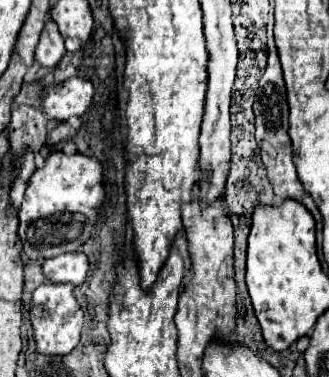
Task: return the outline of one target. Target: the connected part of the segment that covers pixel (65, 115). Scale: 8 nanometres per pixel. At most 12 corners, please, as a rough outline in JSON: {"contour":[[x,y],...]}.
{"contour":[[71,77],[51,89],[45,115],[67,121],[93,103],[93,83]]}

